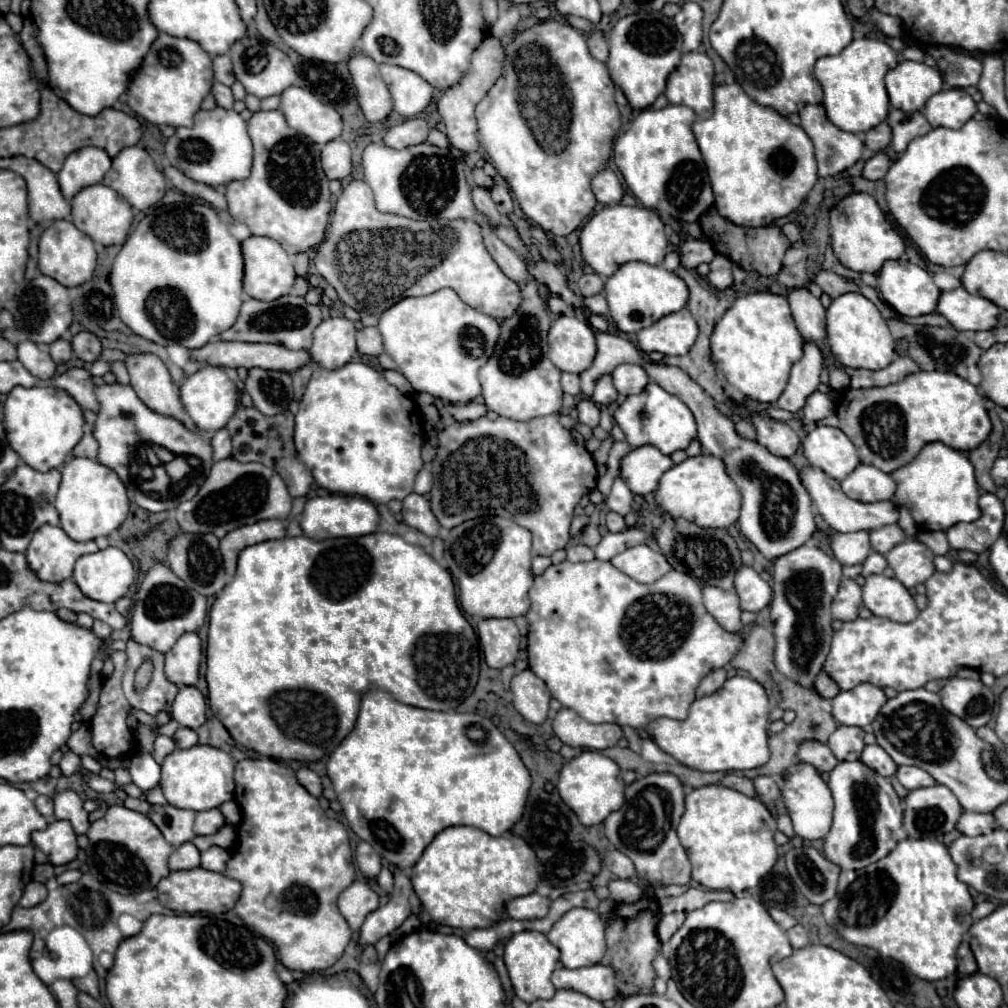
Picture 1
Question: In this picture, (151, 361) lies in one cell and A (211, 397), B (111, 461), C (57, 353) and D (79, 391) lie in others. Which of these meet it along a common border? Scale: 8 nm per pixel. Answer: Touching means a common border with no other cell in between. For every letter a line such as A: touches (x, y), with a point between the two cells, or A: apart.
A: touches (184, 408)
B: touches (159, 413)
C: apart
D: apart

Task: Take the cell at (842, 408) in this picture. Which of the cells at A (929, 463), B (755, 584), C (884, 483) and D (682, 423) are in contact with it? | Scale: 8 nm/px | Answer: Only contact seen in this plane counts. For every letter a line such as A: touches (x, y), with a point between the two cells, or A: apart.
A: touches (927, 444)
B: apart
C: touches (875, 467)
D: apart

